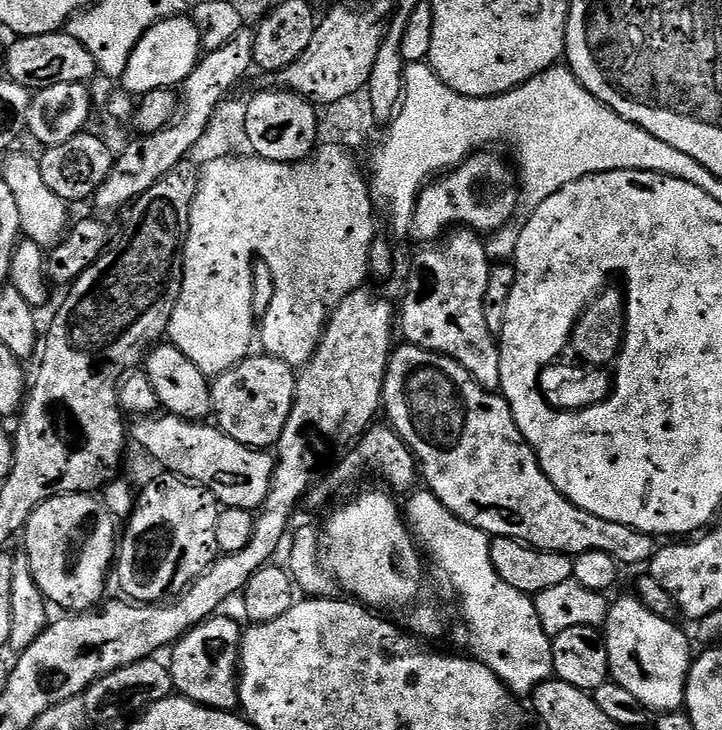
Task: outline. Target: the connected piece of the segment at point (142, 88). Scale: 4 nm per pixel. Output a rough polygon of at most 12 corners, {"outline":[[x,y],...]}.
{"outline":[[188,14],[150,26],[120,75],[133,98],[183,85],[201,55]]}

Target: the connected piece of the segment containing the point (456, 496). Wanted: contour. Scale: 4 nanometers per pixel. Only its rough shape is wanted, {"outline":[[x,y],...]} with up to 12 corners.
{"outline":[[404,342],[382,408],[489,537],[647,565],[657,537],[574,506],[503,395]]}

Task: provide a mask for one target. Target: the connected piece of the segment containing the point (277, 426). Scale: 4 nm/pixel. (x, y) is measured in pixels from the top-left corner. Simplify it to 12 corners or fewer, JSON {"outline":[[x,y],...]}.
{"outline":[[249,355],[211,381],[215,427],[279,444],[297,373]]}

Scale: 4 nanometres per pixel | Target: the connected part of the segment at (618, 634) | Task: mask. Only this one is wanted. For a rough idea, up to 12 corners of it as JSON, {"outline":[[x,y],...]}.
{"outline":[[635,595],[602,628],[611,679],[656,714],[685,707],[694,651]]}

